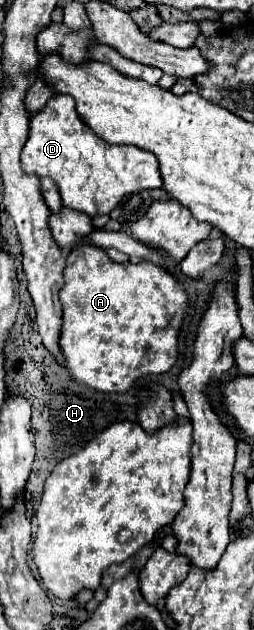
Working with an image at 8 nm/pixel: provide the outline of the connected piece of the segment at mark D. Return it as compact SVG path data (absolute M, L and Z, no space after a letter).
M54 94L46 106L32 116L30 138L22 148L22 170L40 178L50 176L58 184L66 208L80 210L88 216L110 214L126 194L136 190L162 188L158 160L154 160L150 152L134 146L108 144L90 132L76 112L74 98L66 94Z

